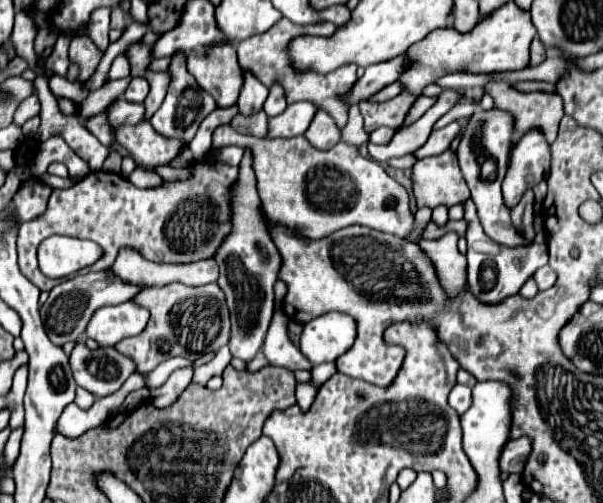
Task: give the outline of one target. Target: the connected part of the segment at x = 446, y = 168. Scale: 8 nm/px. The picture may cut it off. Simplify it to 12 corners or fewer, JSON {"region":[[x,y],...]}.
{"region":[[449,148],[413,166],[417,208],[463,204],[469,188]]}

